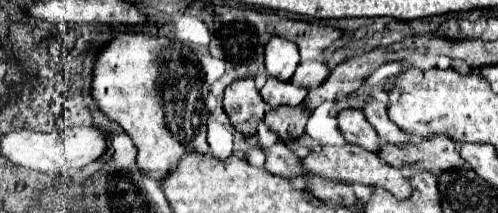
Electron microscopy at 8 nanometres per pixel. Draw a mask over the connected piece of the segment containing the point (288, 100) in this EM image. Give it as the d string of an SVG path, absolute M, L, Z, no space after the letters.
M267 77L267 83L259 93L269 107L281 107L281 105L297 107L307 97L307 89L293 87L291 83L277 81L275 77Z

